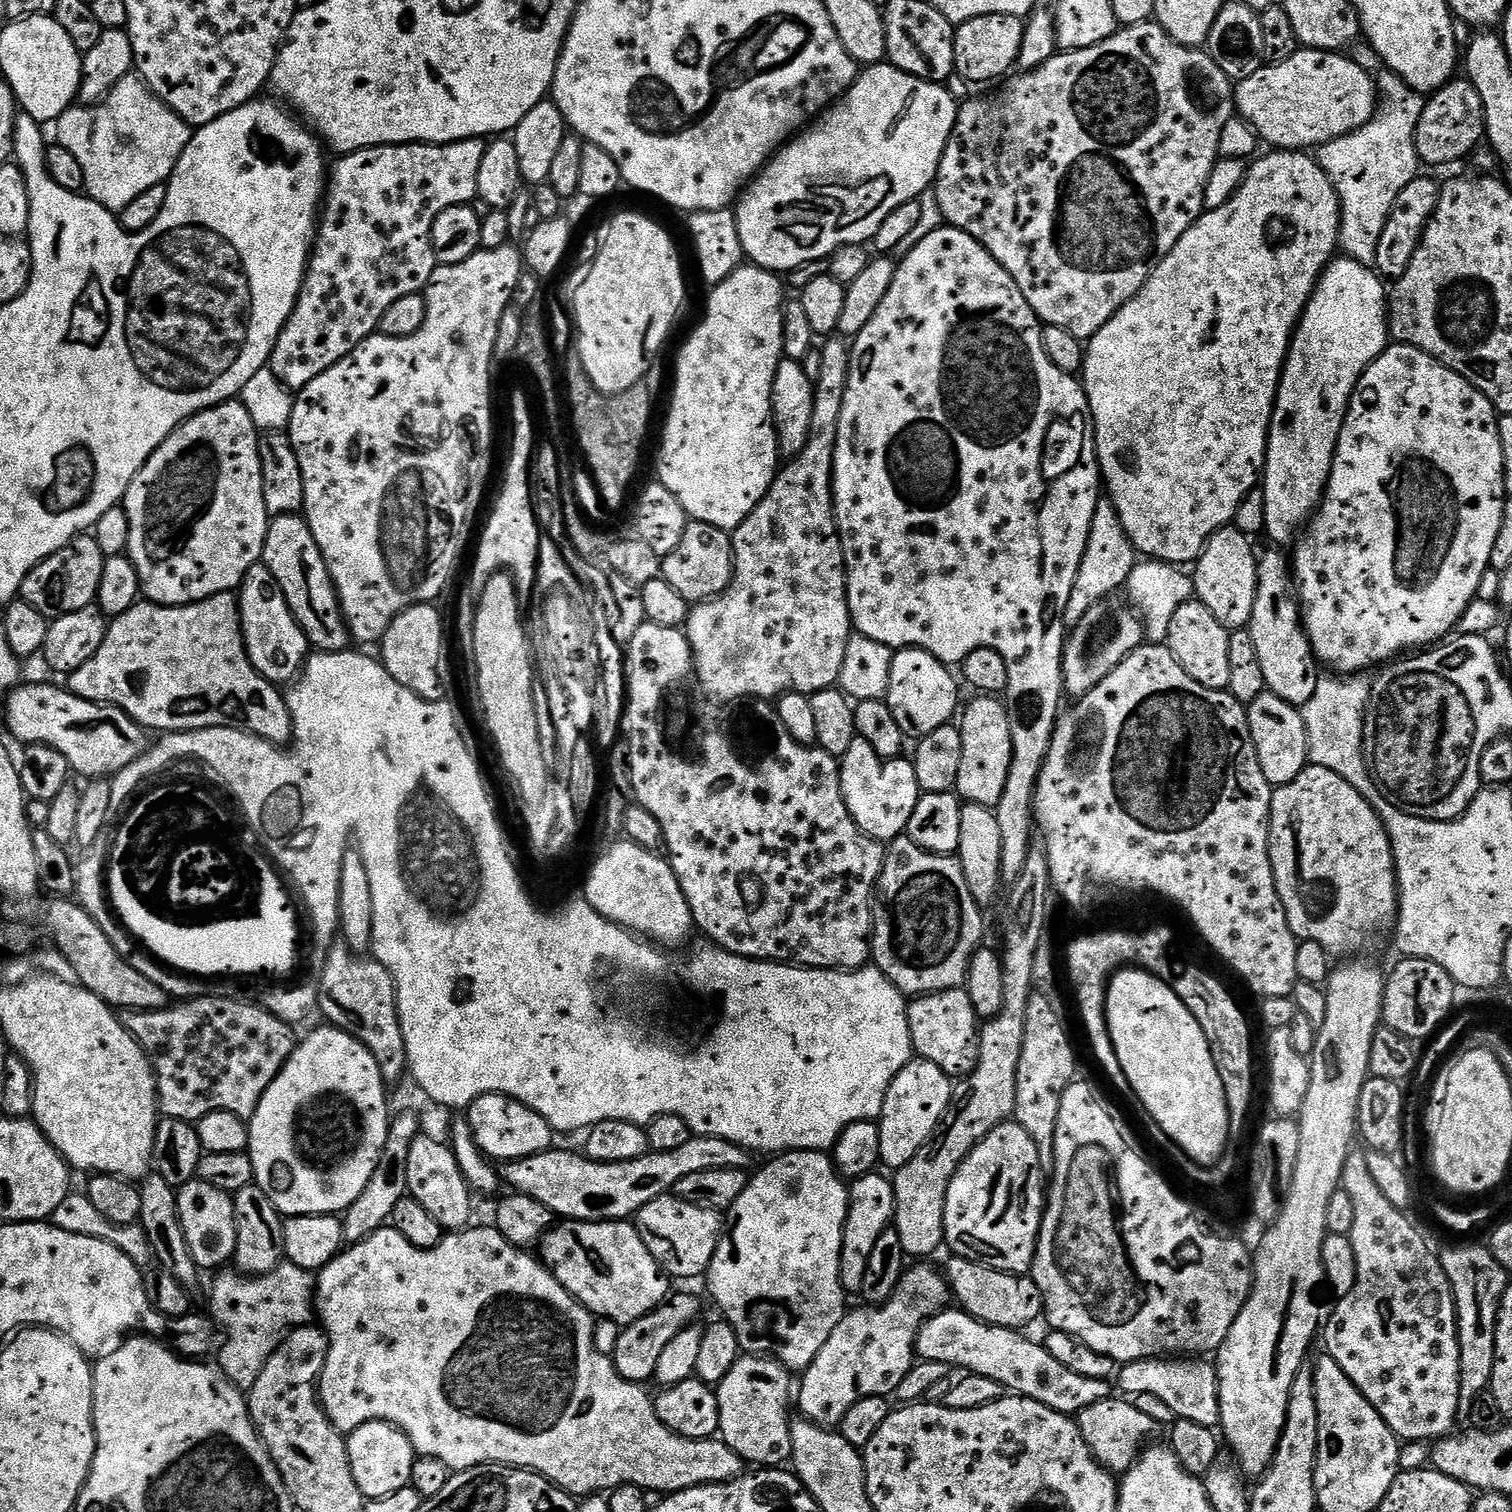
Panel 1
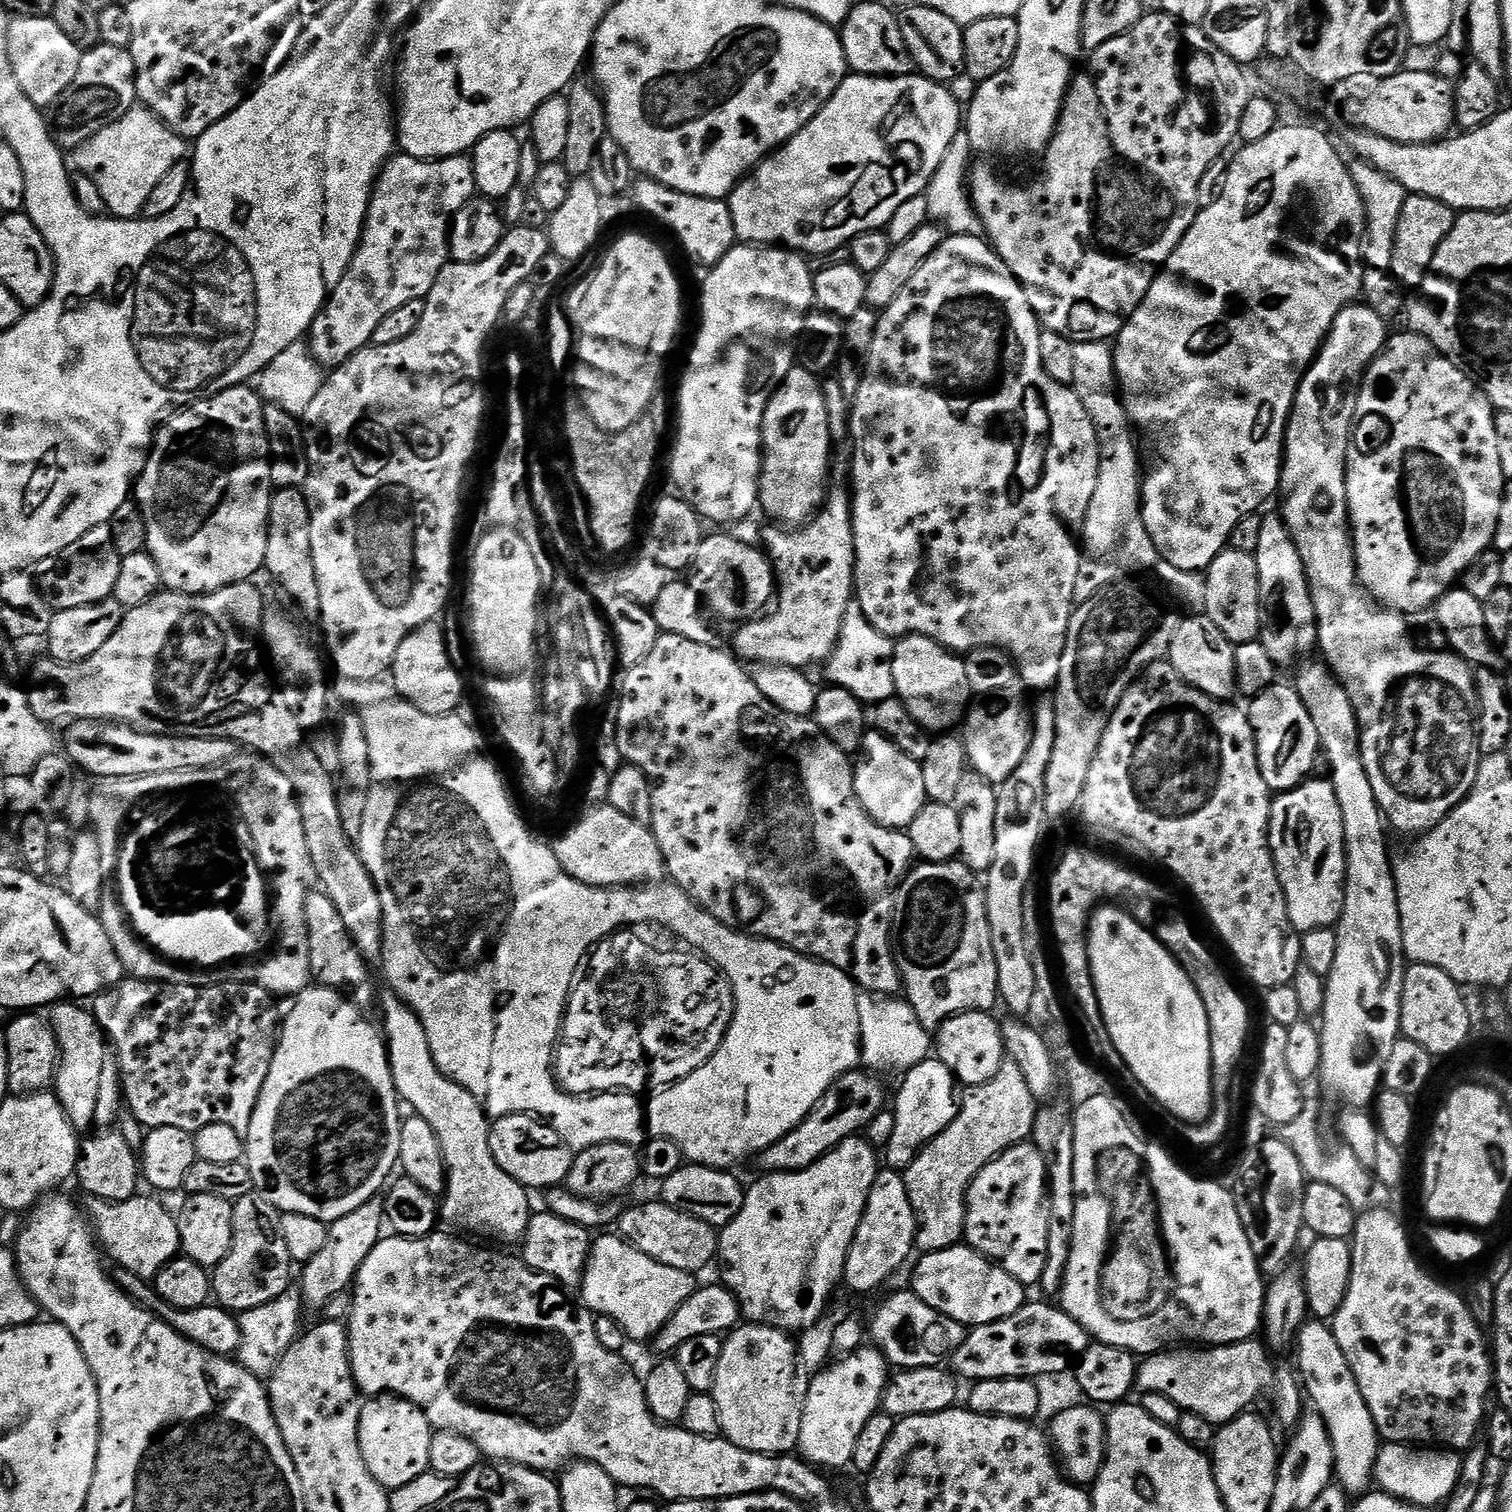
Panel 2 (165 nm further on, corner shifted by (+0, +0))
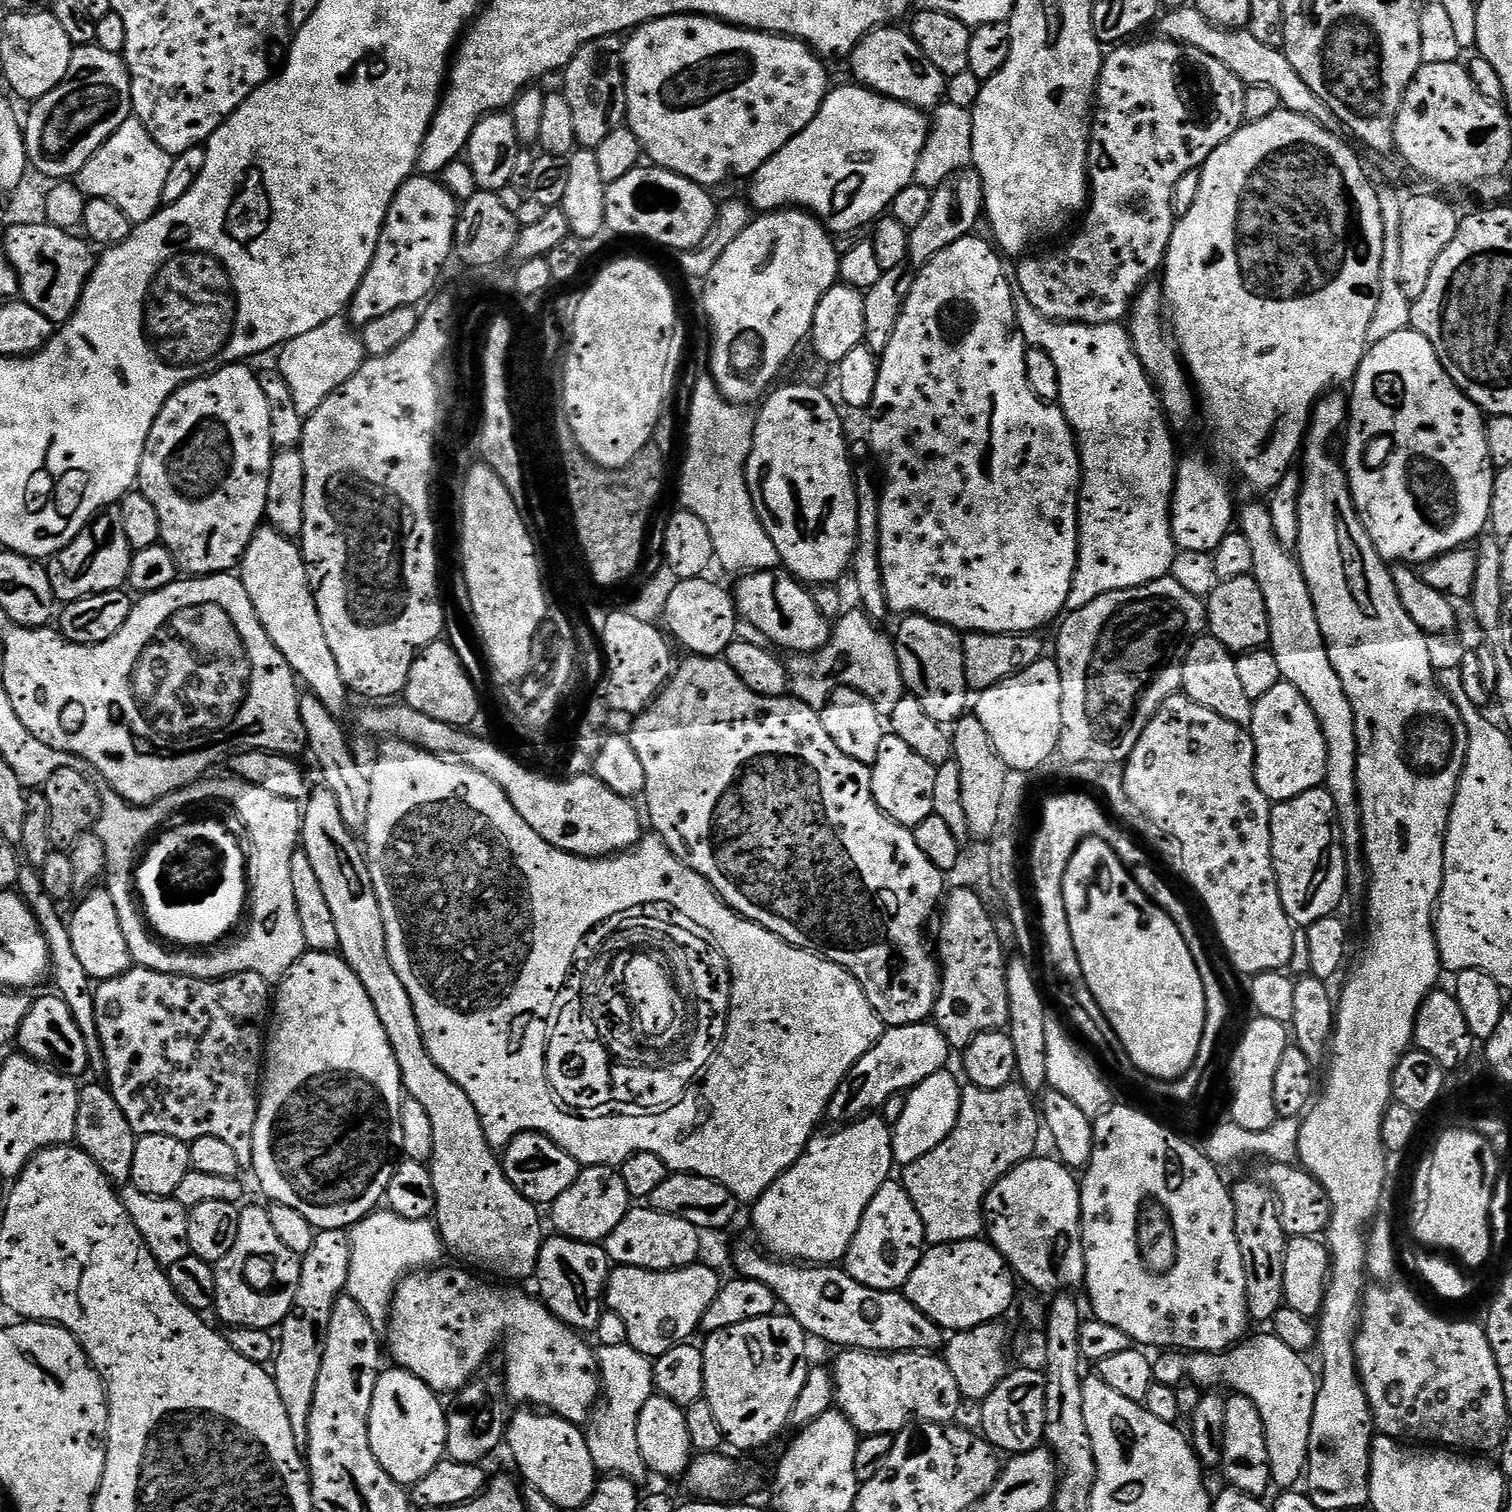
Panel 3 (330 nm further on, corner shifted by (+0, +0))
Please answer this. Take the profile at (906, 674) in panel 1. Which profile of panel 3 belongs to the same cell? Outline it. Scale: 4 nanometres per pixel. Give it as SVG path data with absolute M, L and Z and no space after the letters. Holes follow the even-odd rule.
M908 614L894 635L896 657L905 689L917 696L934 722L951 726L970 708L970 689L964 673L964 642L961 633L937 620Z

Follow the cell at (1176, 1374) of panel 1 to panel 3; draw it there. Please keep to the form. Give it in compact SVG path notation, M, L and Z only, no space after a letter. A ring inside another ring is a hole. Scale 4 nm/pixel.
M1275 1334L1268 1336L1252 1336L1240 1341L1239 1344L1228 1349L1226 1354L1219 1352L1190 1352L1183 1350L1168 1350L1155 1357L1152 1365L1152 1375L1157 1384L1171 1384L1179 1386L1185 1382L1191 1382L1201 1389L1212 1390L1215 1384L1224 1383L1226 1387L1237 1396L1245 1396L1258 1406L1262 1414L1262 1422L1266 1426L1266 1442L1268 1443L1268 1457L1272 1463L1272 1483L1277 1489L1292 1490L1296 1484L1305 1479L1308 1466L1308 1447L1310 1446L1310 1430L1314 1418L1314 1406L1316 1405L1316 1390L1318 1376L1312 1368L1303 1360L1305 1358L1299 1351L1292 1349L1282 1342Z

